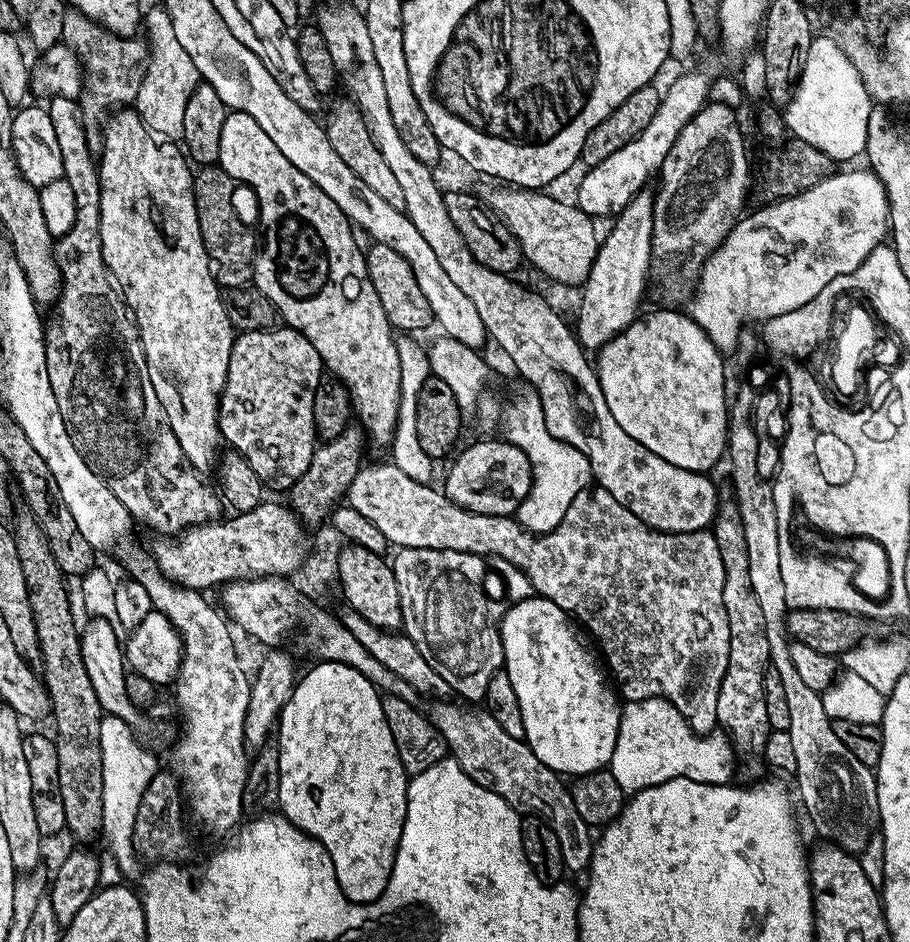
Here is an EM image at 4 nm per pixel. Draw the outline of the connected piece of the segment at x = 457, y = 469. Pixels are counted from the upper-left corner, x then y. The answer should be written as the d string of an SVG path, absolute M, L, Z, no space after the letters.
M506 438L500 440L476 440L469 448L455 453L456 461L448 468L448 477L442 483L442 491L458 506L474 514L512 516L522 506L532 485L530 458L518 446Z

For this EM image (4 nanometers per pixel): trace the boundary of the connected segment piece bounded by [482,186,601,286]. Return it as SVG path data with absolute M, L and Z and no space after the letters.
M492 186L482 196L487 211L514 234L524 251L524 260L532 263L556 284L583 285L594 266L601 237L596 236L597 221L575 203L555 200L544 190L525 190L515 186Z

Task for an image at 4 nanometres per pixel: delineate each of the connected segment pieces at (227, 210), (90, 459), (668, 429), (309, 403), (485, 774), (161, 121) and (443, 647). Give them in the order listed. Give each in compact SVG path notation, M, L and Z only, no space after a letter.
M204 166L195 173L192 189L194 206L198 210L198 230L208 251L208 259L215 265L214 275L217 284L224 290L245 287L252 280L258 236L244 225L243 218L236 213L236 204L232 201L238 191L236 181L230 178L230 174L226 174L226 170L218 166Z
M53 96L47 101L46 107L50 114L50 122L54 122L54 134L58 138L58 147L62 149L62 166L64 167L63 179L70 182L70 187L74 189L74 202L76 203L76 217L74 226L64 236L55 241L54 251L56 262L60 265L60 292L58 295L58 305L60 304L60 325L57 328L49 327L46 332L46 358L48 359L48 373L50 374L50 386L54 390L54 398L58 398L58 410L66 422L68 432L72 435L74 446L82 454L84 461L114 490L114 498L126 506L126 510L137 521L149 524L152 528L157 528L160 534L176 534L181 530L194 524L207 524L215 521L216 516L222 509L222 500L217 489L211 484L204 484L205 477L197 472L191 464L181 463L180 472L176 469L175 460L181 459L180 450L176 446L176 439L171 430L168 429L168 422L164 419L162 402L158 402L158 394L154 394L154 385L150 382L150 370L146 366L146 354L142 350L140 341L140 331L136 325L136 320L132 312L128 309L128 304L120 295L119 288L116 287L112 275L108 273L108 268L102 258L102 238L100 237L100 169L97 157L92 156L86 144L86 134L84 133L83 122L80 120L80 110L75 99L68 96Z
M665 309L643 315L604 344L594 367L614 420L630 438L673 466L708 474L727 449L724 356L691 316Z
M277 326L269 328L266 332L242 332L233 339L230 350L230 366L226 374L224 391L220 393L220 434L223 443L233 452L242 455L250 464L250 469L258 474L258 478L263 482L272 484L291 485L293 480L302 478L306 474L306 466L310 466L310 458L314 454L318 445L316 427L314 426L314 390L320 385L322 373L325 371L324 363L320 361L318 350L310 346L310 342L301 332L295 332L293 328L287 326Z
M440 698L429 703L432 705L426 708L426 715L448 743L451 759L456 760L462 770L466 770L466 774L478 782L478 786L494 790L510 807L524 814L542 817L550 830L560 836L565 869L569 873L583 873L592 863L594 836L591 836L593 833L590 827L575 810L569 785L562 779L561 773L550 770L550 766L543 764L524 740L510 738L510 734L498 726L498 722L487 710L471 712L468 709L471 707L460 702L451 704L450 701L448 698Z
M162 6L147 9L142 20L143 31L148 31L148 69L142 79L141 89L134 103L134 110L142 118L142 122L157 137L179 141L184 135L184 119L186 118L186 102L190 102L190 94L197 84L201 83L194 62L190 62L190 54L182 50L178 37L174 35L174 25L170 22L170 14Z
M401 548L395 554L397 556L391 557L390 563L394 570L394 582L398 582L404 635L412 639L418 650L422 650L422 658L426 658L426 662L430 662L430 666L434 666L434 670L446 678L449 689L453 693L457 692L461 701L483 701L490 678L494 678L494 674L504 667L500 621L506 608L492 597L501 595L501 581L493 578L488 584L485 557L462 550Z

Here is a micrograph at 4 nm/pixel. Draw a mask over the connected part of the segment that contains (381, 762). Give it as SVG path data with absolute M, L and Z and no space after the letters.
M333 660L313 663L308 673L297 679L290 698L284 703L278 719L280 737L280 757L278 758L278 808L284 817L294 826L298 826L306 834L310 834L330 854L330 862L334 862L336 885L340 887L340 894L355 904L369 904L374 902L386 890L386 882L392 876L392 867L396 851L402 838L402 826L406 822L406 802L408 801L409 773L402 759L402 749L394 746L394 734L390 734L390 726L386 726L386 714L382 714L382 696L375 684L366 677L345 664Z

